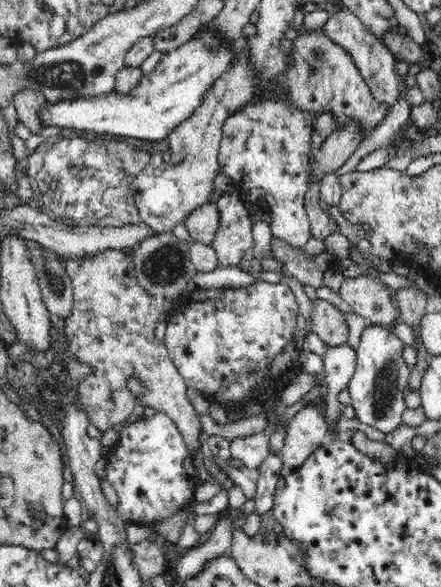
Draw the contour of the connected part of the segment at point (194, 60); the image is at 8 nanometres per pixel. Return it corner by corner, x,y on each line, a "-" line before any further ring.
203,24
184,44
163,53
154,70
144,75
128,94
112,91
76,100
48,101
38,115
44,128
52,125
78,130
89,136
115,134
158,142
194,114
217,77
229,69
234,56
235,43
231,38
214,25

